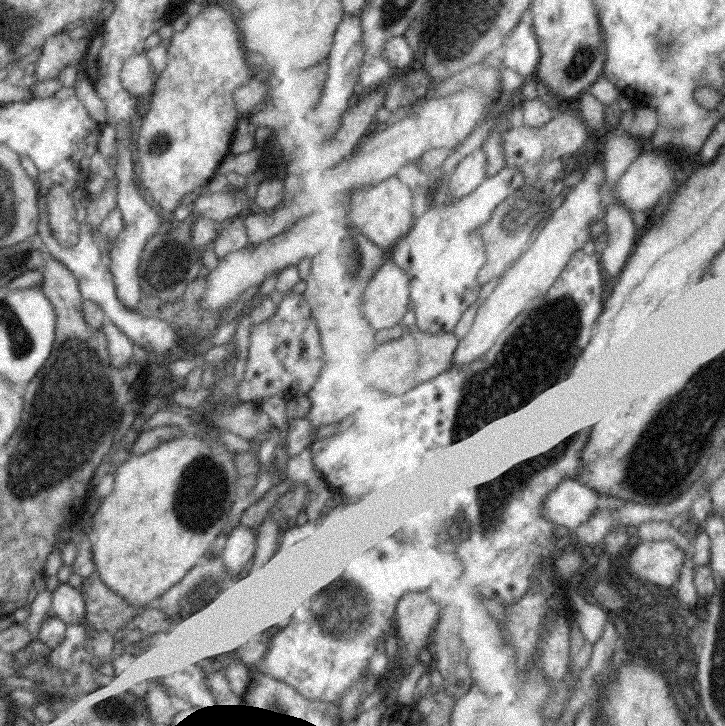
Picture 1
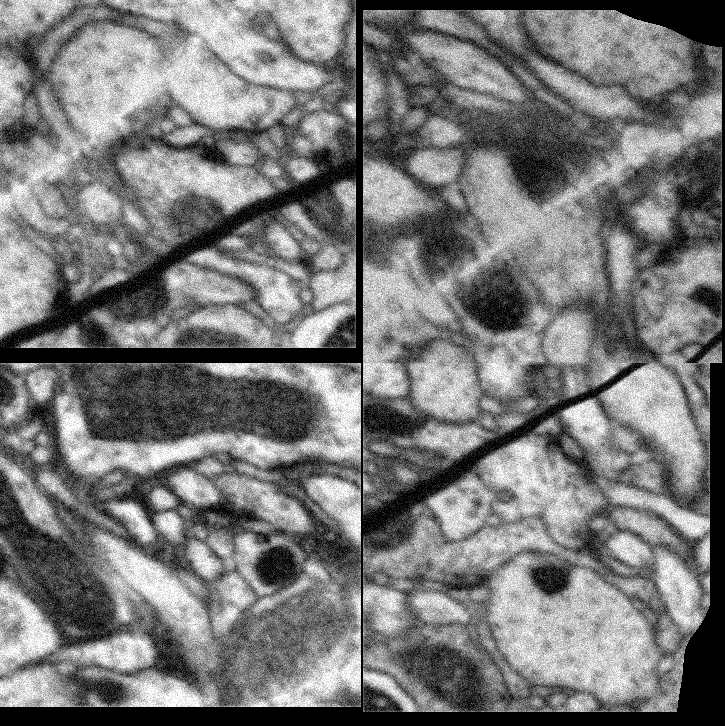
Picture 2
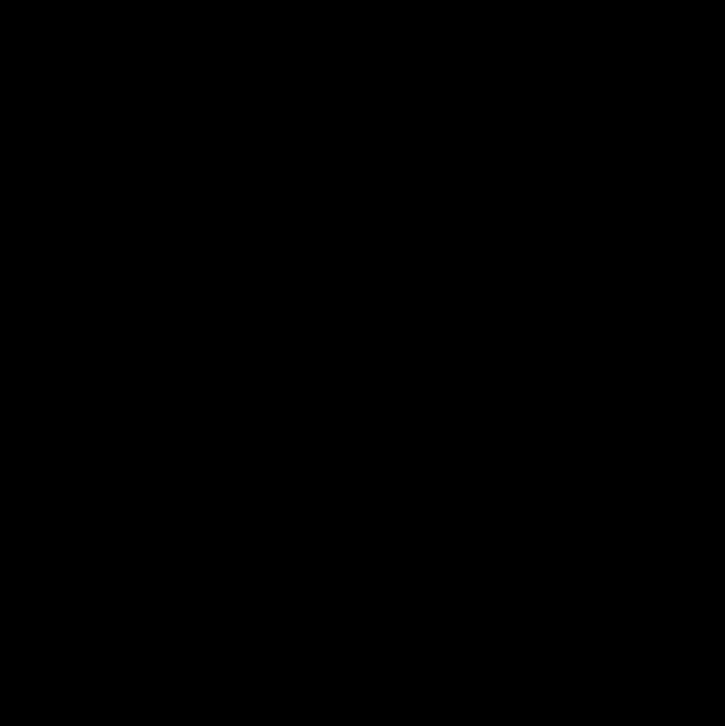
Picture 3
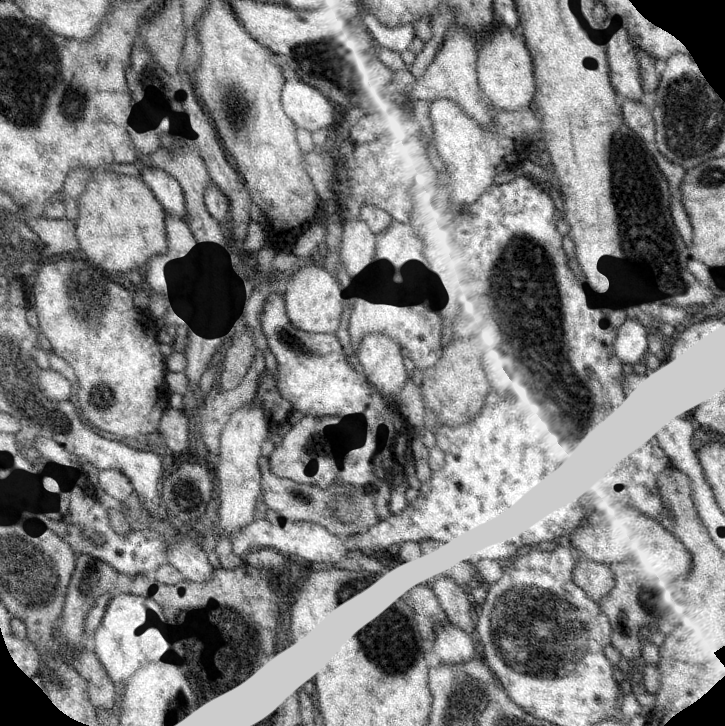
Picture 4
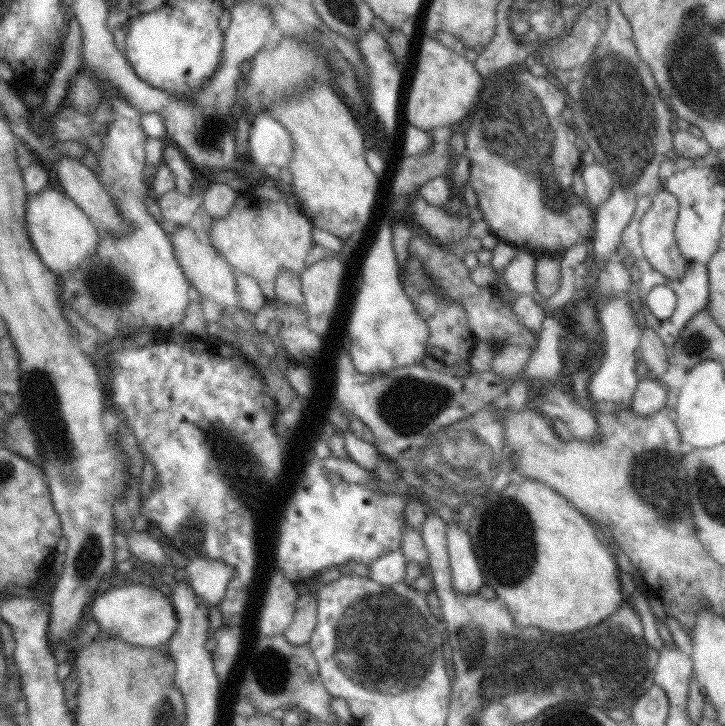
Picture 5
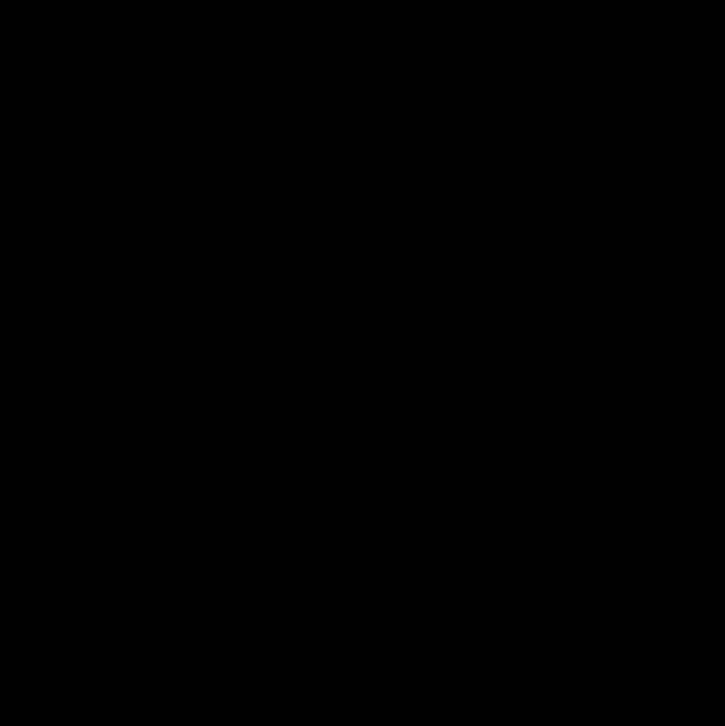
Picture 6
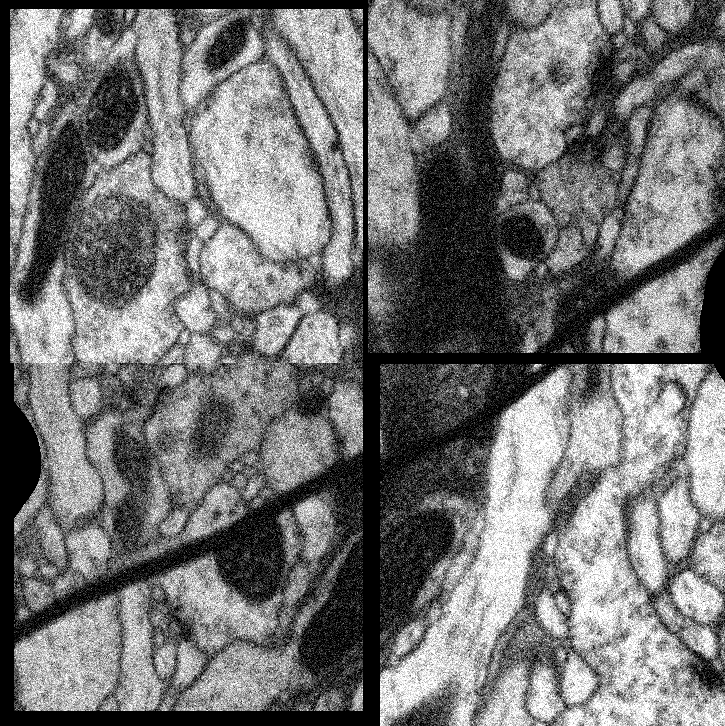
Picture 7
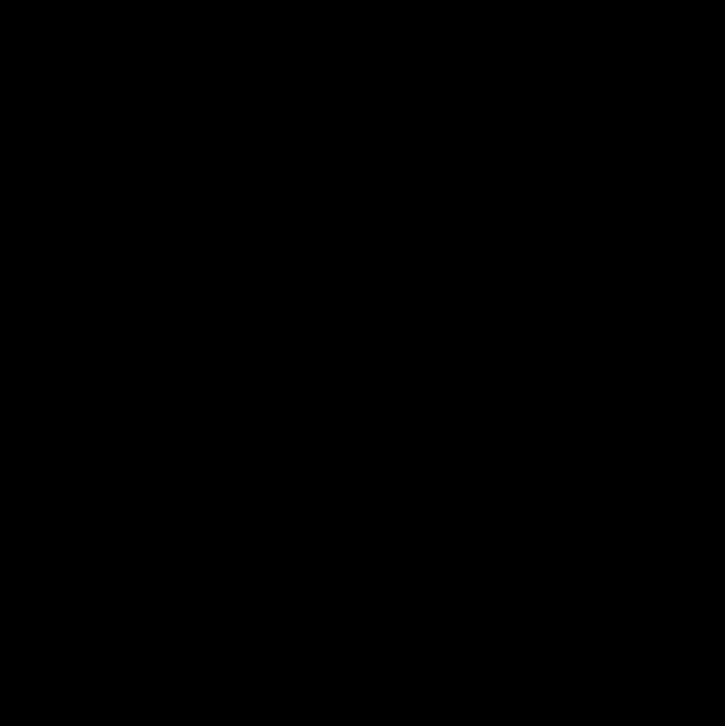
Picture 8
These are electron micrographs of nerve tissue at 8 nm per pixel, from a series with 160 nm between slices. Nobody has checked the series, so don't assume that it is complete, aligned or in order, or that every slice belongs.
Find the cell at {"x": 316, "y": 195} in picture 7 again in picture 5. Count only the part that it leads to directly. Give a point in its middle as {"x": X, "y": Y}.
{"x": 431, "y": 86}

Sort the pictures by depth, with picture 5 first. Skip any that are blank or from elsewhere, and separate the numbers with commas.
5, 4, 1, 2, 7

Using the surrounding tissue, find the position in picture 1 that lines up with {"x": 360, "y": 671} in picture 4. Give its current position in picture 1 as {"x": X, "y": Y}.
{"x": 170, "y": 486}

